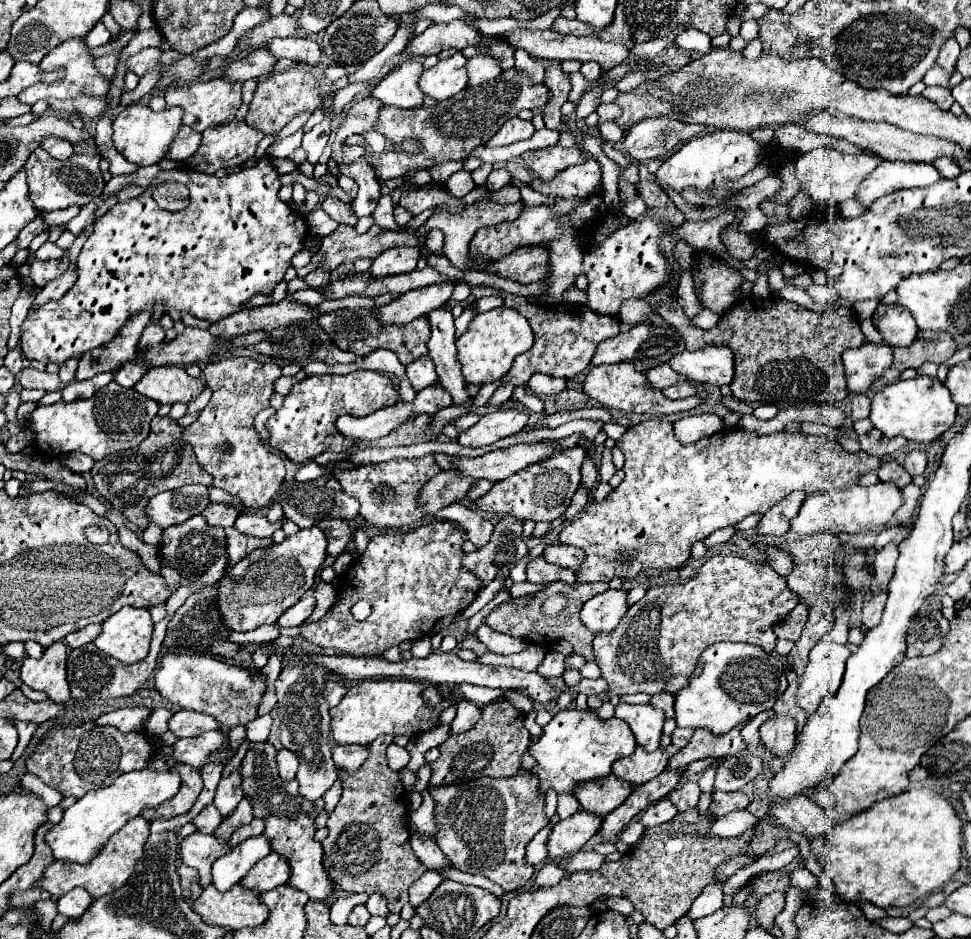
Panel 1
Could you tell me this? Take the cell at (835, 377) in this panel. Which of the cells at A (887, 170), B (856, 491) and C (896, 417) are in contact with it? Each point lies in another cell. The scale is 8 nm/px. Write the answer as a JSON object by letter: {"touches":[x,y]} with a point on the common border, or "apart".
{"A":"apart","B":"apart","C":"apart"}

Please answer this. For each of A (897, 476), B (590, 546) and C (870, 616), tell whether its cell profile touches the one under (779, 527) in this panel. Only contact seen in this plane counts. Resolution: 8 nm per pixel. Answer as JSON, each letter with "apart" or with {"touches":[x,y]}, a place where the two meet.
{"A":"apart","B":{"touches":[785,497]},"C":"apart"}

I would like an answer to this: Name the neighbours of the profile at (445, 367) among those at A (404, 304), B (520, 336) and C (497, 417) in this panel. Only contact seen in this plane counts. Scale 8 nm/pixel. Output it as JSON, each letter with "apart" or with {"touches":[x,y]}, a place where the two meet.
{"A":{"touches":[434,309]},"B":{"touches":[459,362]},"C":"apart"}

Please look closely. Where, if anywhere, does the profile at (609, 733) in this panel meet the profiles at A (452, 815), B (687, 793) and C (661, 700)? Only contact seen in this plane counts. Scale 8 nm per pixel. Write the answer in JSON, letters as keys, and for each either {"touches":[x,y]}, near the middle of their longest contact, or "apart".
{"A":{"touches":[539,781]},"B":"apart","C":"apart"}

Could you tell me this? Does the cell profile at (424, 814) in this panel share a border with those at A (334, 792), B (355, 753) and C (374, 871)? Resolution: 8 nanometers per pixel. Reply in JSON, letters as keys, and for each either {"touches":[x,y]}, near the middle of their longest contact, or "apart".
{"A":"apart","B":"apart","C":{"touches":[407,818]}}

